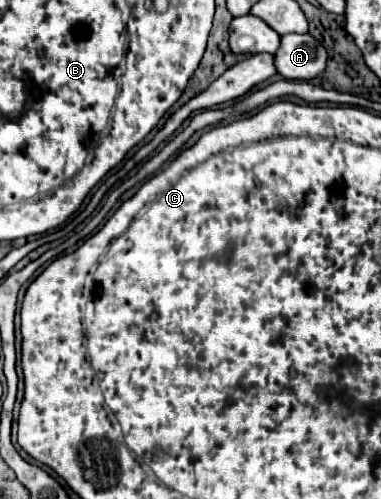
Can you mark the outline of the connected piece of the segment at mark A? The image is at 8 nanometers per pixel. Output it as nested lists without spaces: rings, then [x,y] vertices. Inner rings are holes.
[[[285,34],[275,52],[275,68],[287,80],[313,80],[325,70],[327,52],[311,34]]]

